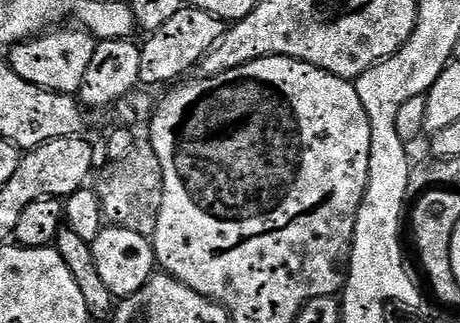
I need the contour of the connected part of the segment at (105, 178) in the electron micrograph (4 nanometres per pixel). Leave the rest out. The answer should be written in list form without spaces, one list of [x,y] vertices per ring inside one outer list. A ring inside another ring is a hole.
[[[137,142],[126,157],[112,161],[100,176],[95,191],[102,217],[114,228],[135,230],[135,234],[153,237],[163,206],[163,166],[159,166],[152,144]]]

